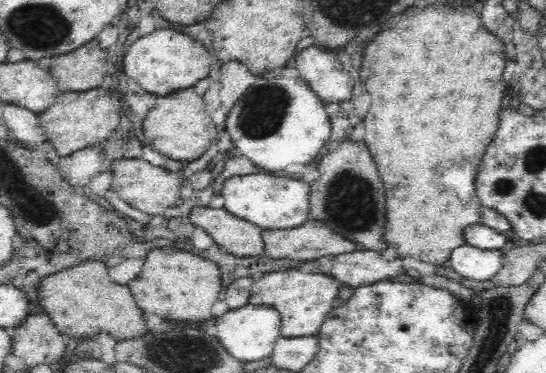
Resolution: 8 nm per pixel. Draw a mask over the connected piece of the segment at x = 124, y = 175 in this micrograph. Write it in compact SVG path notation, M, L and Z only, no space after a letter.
M122 156L117 157L111 163L110 171L113 175L111 189L122 201L125 201L134 209L152 216L163 216L166 207L176 207L182 185L182 178L176 172L154 167L142 157L140 159L126 159Z

